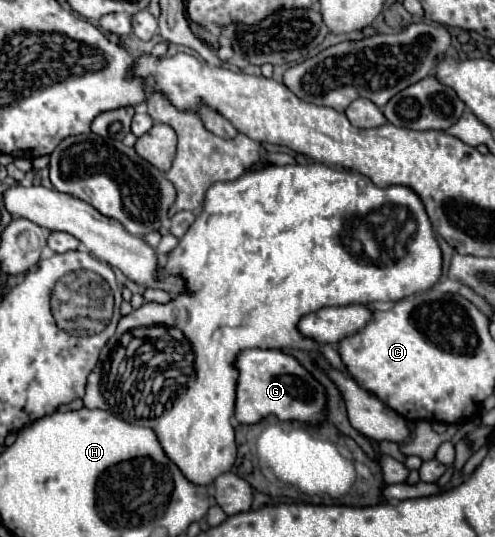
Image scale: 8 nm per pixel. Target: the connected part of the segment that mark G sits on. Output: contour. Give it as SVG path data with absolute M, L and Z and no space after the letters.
M246 349L236 355L236 405L234 417L238 423L258 423L266 415L276 415L280 421L304 421L318 425L324 417L326 391L300 363L276 349Z

